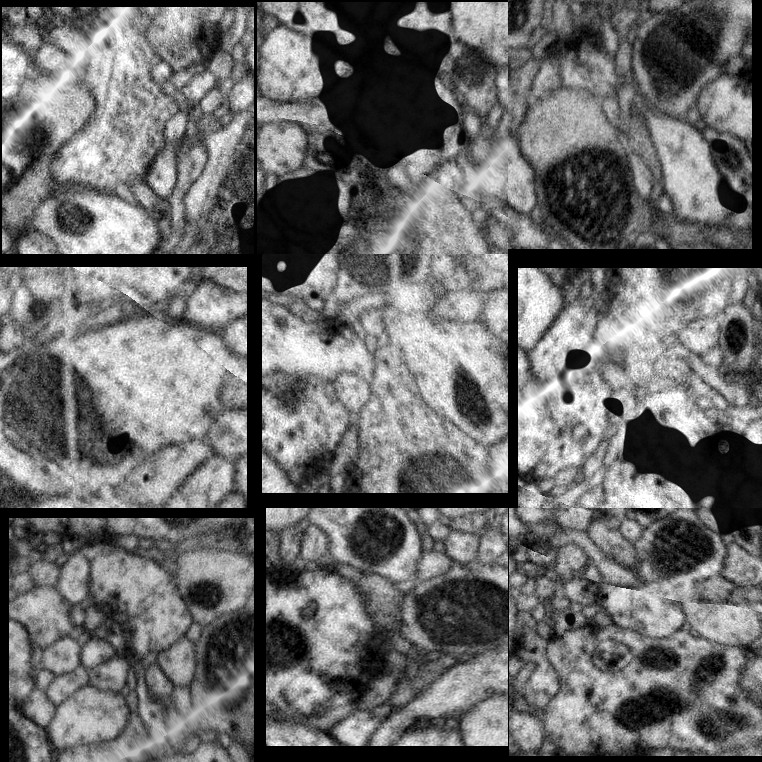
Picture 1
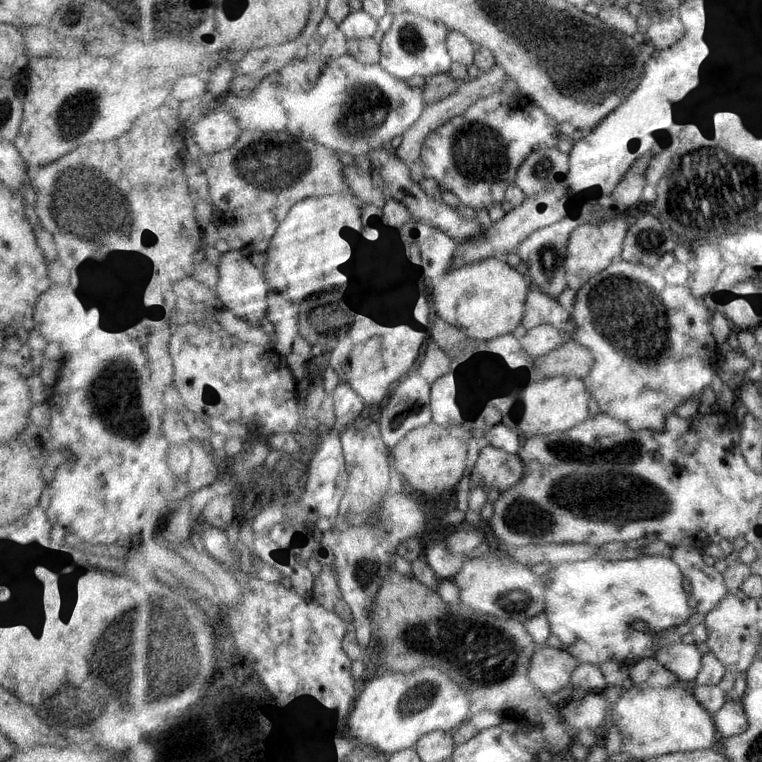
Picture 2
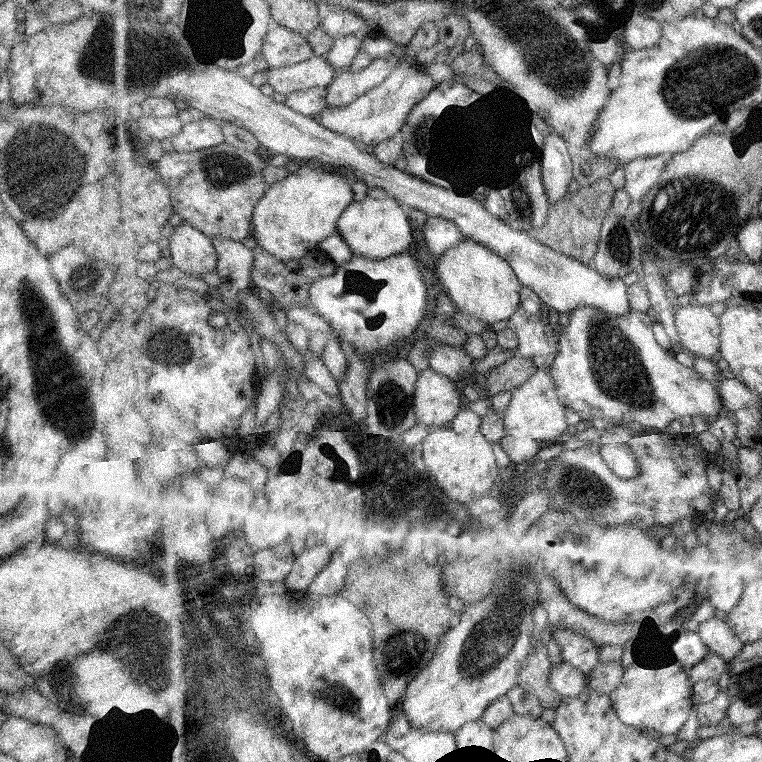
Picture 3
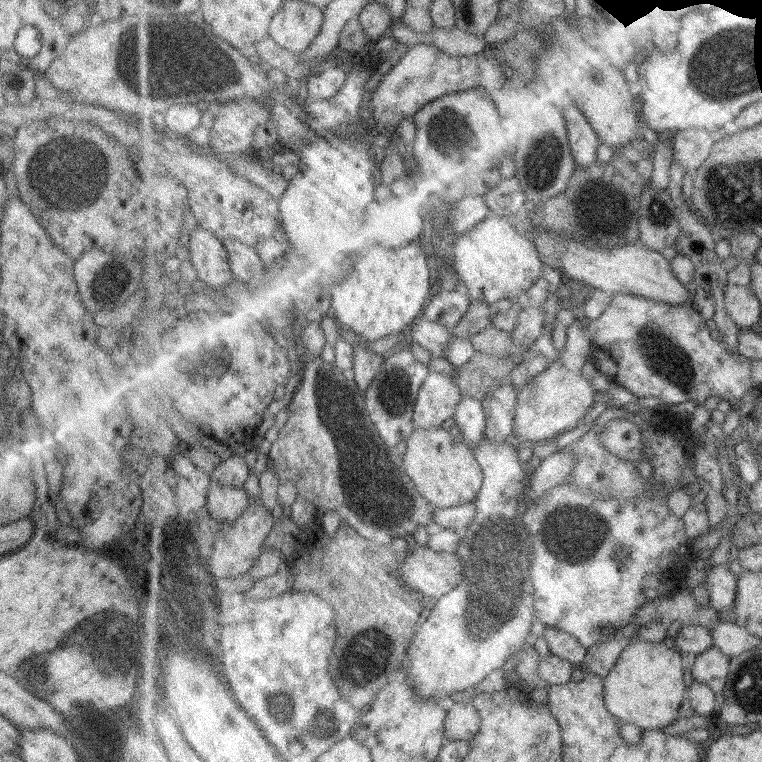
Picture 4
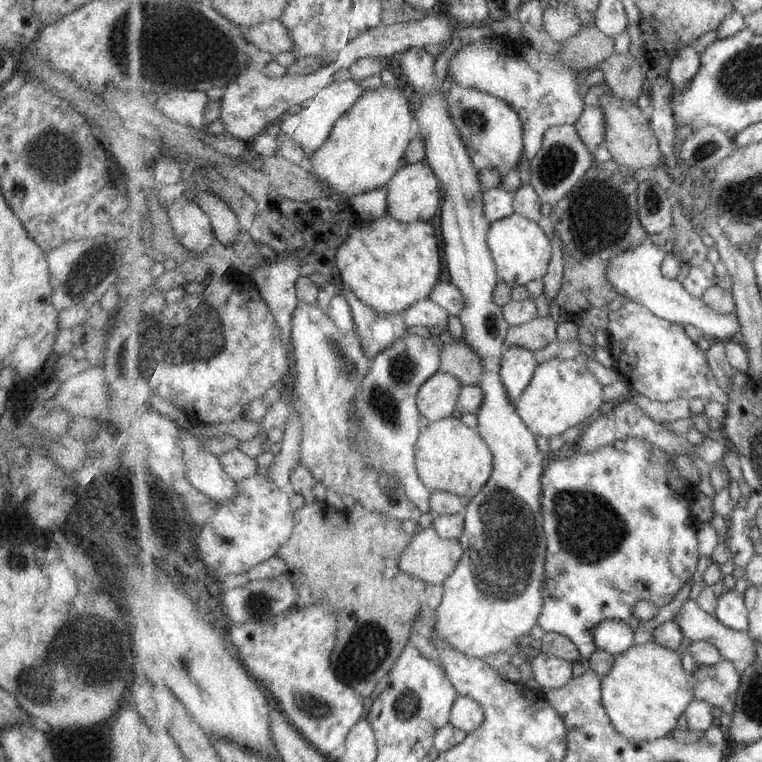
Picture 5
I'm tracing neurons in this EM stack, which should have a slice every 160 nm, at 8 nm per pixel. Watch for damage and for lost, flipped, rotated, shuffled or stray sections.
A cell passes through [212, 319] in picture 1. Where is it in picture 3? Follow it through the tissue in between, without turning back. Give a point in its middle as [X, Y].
[3, 537]

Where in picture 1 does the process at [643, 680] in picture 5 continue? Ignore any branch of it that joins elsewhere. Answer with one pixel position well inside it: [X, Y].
[89, 716]

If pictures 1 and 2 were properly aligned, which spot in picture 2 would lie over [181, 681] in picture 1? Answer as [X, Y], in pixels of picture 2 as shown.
[554, 685]

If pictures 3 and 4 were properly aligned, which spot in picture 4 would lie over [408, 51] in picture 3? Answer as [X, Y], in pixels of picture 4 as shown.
[425, 40]

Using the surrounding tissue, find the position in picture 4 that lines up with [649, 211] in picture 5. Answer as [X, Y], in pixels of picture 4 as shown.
[655, 209]

